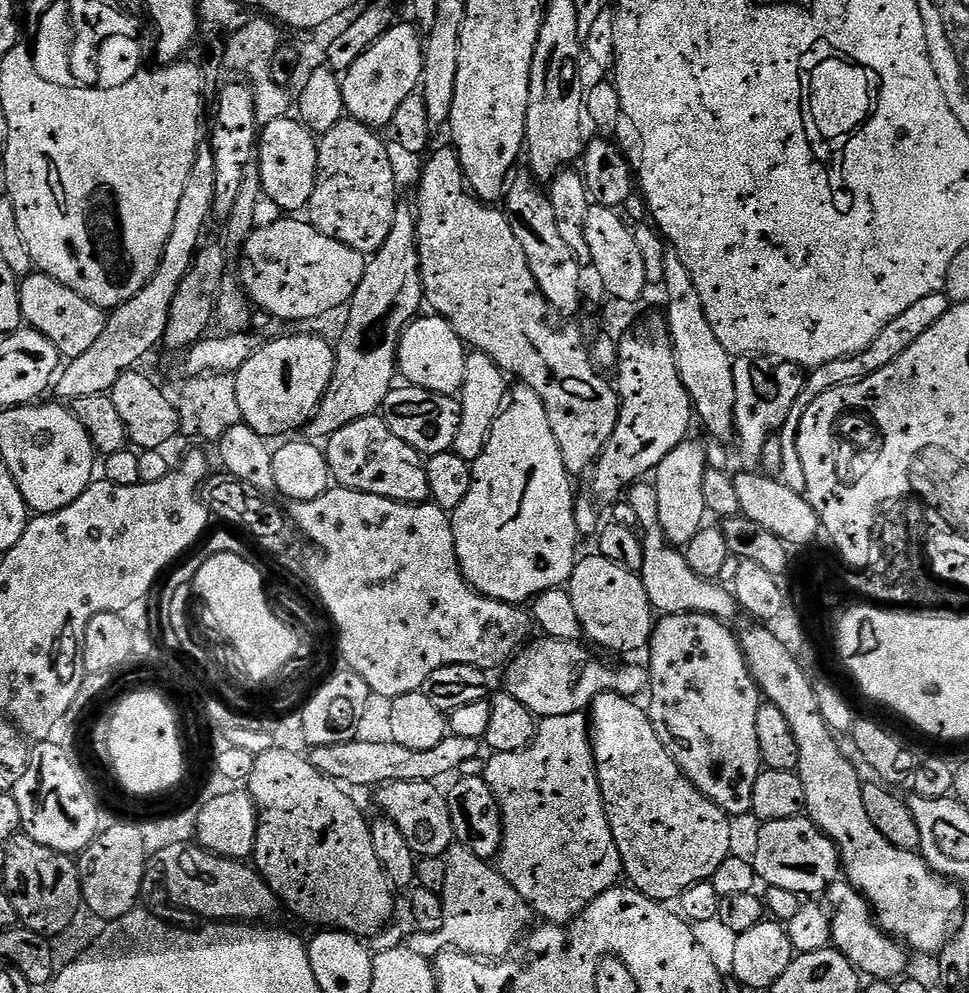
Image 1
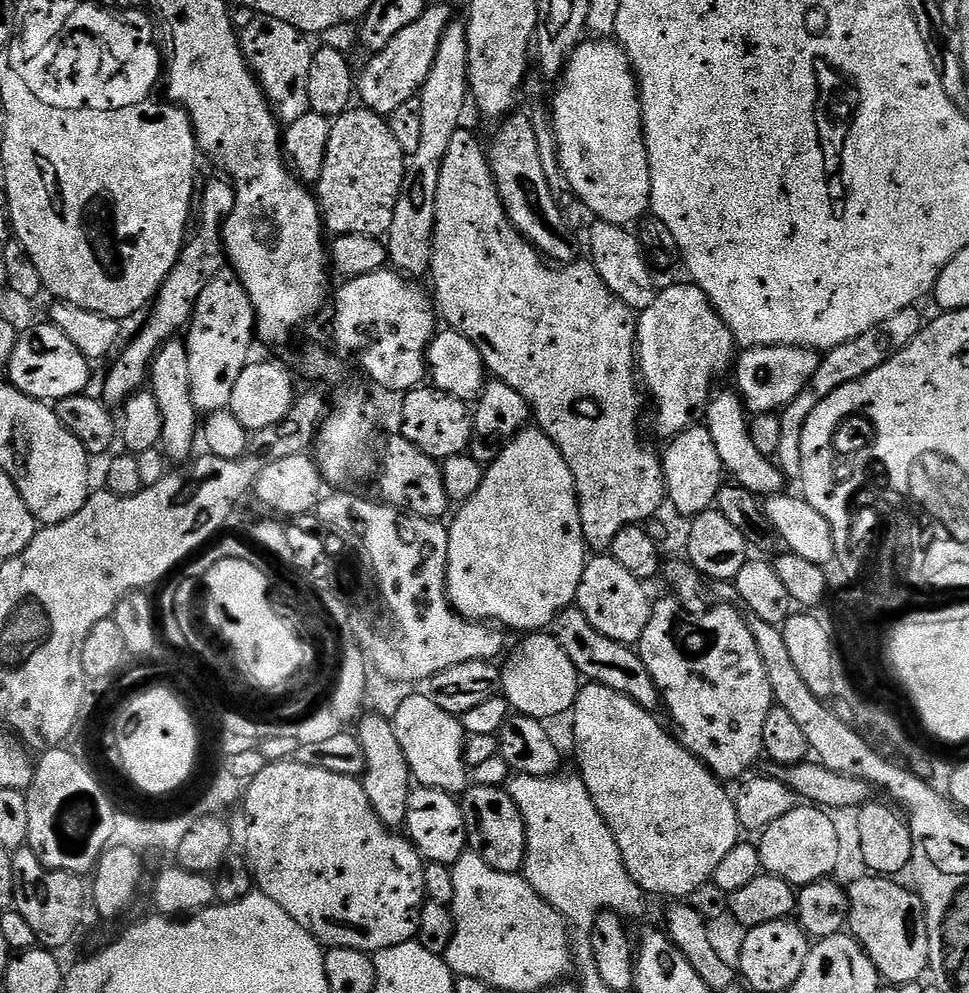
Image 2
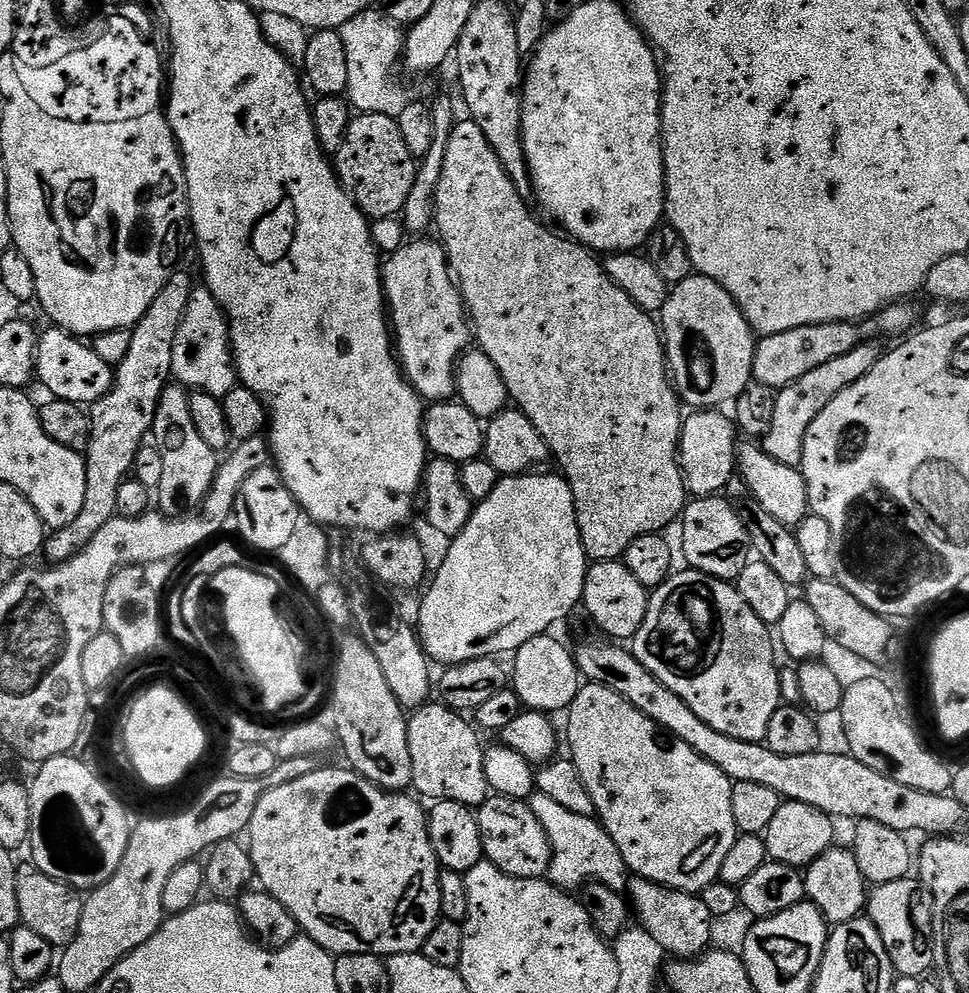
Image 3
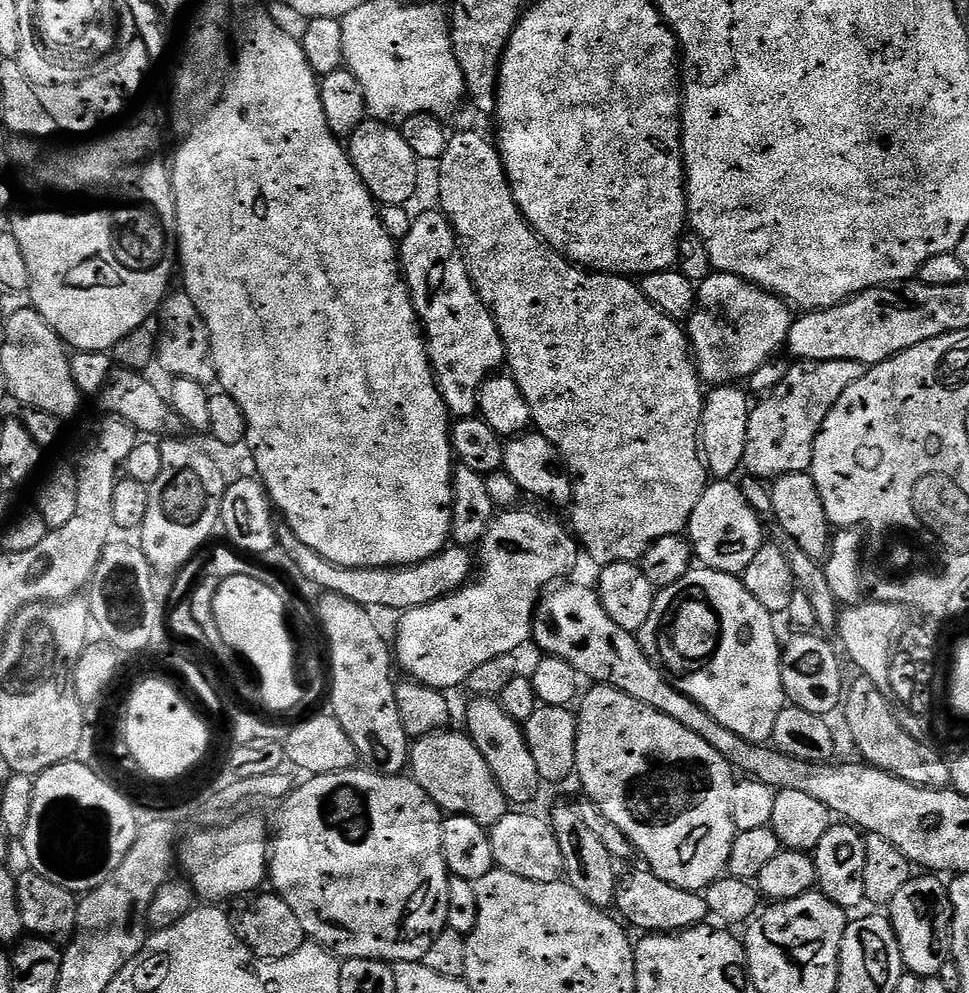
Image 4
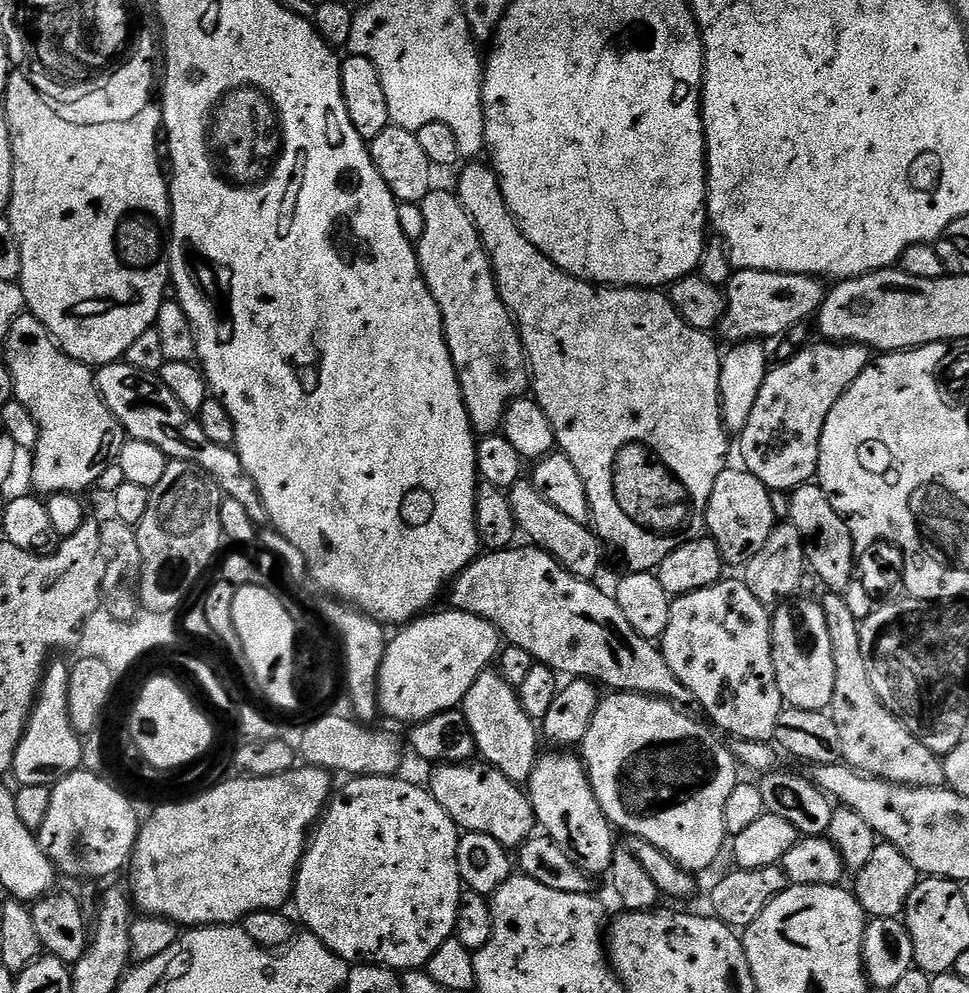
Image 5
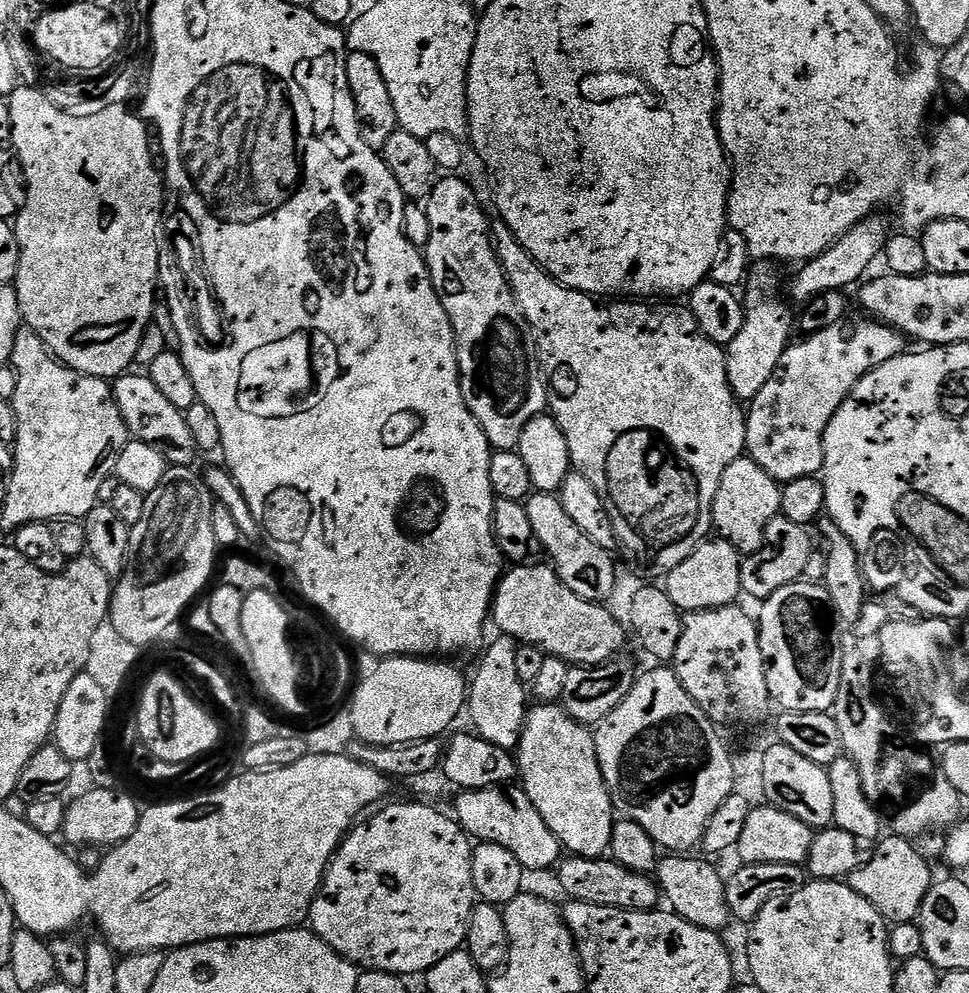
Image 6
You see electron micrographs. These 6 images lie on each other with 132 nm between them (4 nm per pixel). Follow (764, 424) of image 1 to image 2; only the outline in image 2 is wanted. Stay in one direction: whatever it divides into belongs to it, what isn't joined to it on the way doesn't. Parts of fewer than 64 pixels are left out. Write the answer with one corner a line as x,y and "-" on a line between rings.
766,346
765,348
745,348
739,353
738,359
734,364
734,373
736,372
736,384
739,395
742,397
747,411
752,412
773,412
779,413
814,378
814,370
818,370
820,365
821,353
814,348
795,348
794,346

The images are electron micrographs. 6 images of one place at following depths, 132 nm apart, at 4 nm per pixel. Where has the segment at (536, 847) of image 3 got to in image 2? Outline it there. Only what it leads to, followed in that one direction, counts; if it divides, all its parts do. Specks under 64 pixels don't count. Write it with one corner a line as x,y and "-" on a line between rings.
473,783
459,797
462,818
466,818
468,848
496,872
519,873
526,858
526,822
522,810
503,787

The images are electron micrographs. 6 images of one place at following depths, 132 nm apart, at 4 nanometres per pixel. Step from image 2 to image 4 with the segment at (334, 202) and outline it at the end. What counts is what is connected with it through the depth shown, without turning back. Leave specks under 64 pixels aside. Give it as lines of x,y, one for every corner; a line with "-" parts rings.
369,119
363,128
347,141
348,157
356,163
356,169
364,180
365,186
376,200
377,205
407,205
407,200
416,196
416,187
420,184
421,161
417,160
414,150
410,150
410,142
406,142
403,131
381,120

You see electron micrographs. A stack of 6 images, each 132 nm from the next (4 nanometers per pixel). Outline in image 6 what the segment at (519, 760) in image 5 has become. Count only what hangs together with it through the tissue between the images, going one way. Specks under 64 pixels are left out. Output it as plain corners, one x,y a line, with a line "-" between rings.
499,633
485,650
469,683
469,693
466,697
466,712
474,724
477,735
496,746
509,750
515,749
520,742
520,730
527,715
528,690
515,669
515,655
519,643
512,636

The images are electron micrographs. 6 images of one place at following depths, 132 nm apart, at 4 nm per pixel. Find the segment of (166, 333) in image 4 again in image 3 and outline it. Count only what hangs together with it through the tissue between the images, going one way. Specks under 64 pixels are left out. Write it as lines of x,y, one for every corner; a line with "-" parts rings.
195,287
190,301
187,302
186,314
183,315
182,324
174,338
171,370
171,377
179,385
220,399
237,387
238,377
232,356
227,316
207,287

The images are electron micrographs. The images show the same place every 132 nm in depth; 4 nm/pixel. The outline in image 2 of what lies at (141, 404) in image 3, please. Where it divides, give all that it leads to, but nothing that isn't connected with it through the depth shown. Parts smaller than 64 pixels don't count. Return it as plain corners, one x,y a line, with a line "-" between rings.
216,174
213,180
208,180
205,184
203,181
202,191
198,196
200,225
197,228
195,225
194,231
187,237
184,248
178,254
178,262
174,262
174,270
170,270
166,282
162,282
155,300
150,305
150,311
147,313
148,321
125,348
124,353
122,350
115,357
117,360
111,361
112,369
109,370
108,377
104,380
104,392
102,391
103,399
109,405
123,405
132,395
145,387
150,376
152,359
156,357
158,349
187,329
189,320
194,314
195,303
198,302
202,290
206,289
208,282
213,281
215,275
226,268
224,221
230,218
235,201
236,191
227,176

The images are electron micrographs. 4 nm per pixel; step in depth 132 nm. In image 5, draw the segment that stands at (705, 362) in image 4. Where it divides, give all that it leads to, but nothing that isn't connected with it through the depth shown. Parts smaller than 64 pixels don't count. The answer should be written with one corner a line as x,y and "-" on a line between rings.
766,270
733,271
726,285
724,316
718,325
718,332
728,339
729,345
746,340
764,342
767,336
780,336
791,330
804,319
815,317
824,301
826,288
814,276
804,274
782,274

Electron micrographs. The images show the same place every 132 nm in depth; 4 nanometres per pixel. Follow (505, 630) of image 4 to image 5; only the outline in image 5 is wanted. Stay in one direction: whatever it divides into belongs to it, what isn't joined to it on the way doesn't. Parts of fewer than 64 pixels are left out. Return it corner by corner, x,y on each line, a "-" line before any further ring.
447,611
421,615
401,627
404,629
393,640
391,637
387,641
380,667
380,680
376,683
376,697
380,700
380,712
405,726
420,724
426,718
459,709
475,679
490,668
501,651
501,634
489,620
469,612

